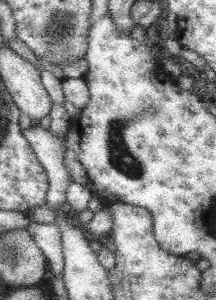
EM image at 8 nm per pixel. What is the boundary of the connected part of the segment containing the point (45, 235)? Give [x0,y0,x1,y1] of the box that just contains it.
[29,222,66,277]

